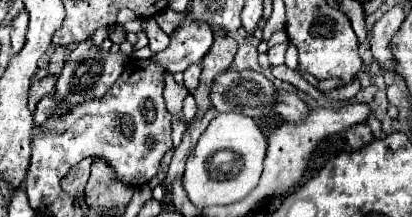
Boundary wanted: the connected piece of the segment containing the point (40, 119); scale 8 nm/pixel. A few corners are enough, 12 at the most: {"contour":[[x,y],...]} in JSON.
{"contour":[[55,94],[39,100],[35,110],[35,124],[43,124],[59,106]]}

